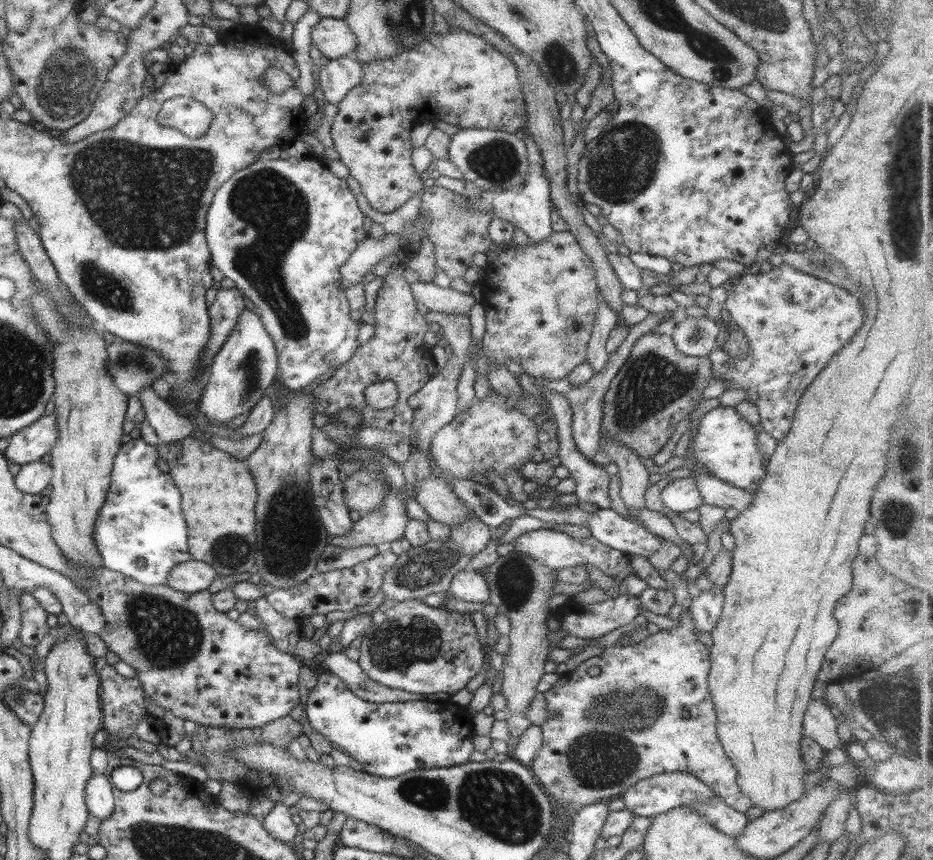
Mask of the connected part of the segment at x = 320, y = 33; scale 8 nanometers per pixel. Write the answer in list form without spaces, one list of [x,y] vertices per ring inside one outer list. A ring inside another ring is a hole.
[[[324,17],[313,28],[311,42],[330,59],[353,55],[359,43],[344,19]]]

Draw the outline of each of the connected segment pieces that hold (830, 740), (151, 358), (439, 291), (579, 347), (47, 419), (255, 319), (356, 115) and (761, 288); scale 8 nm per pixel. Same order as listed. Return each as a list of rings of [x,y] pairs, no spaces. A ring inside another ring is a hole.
[[[824,699],[818,701],[811,700],[803,718],[803,736],[811,738],[820,746],[820,749],[826,752],[842,749],[844,743],[840,737],[838,737],[836,715],[837,713],[834,707],[828,704]]]
[[[116,339],[108,346],[105,369],[124,397],[137,394],[169,372],[169,362],[154,350]]]
[[[414,282],[411,284],[416,303],[430,309],[431,313],[468,315],[477,301],[471,294],[462,294],[452,288],[440,288],[436,284]]]
[[[570,231],[555,232],[545,240],[539,243],[529,242],[527,245],[511,244],[504,246],[500,254],[494,254],[495,257],[488,261],[483,268],[486,276],[479,283],[483,289],[483,298],[480,303],[486,311],[486,333],[482,343],[482,354],[476,359],[476,369],[480,374],[488,374],[491,364],[504,364],[509,360],[517,362],[523,370],[532,378],[543,378],[544,380],[562,380],[581,364],[587,362],[588,342],[592,337],[594,323],[596,323],[596,307],[598,307],[598,284],[596,282],[596,272],[592,261],[577,243],[576,237]]]
[[[56,414],[43,415],[35,423],[15,432],[4,454],[9,460],[21,466],[40,461],[44,454],[48,454],[55,446],[58,435]]]
[[[246,308],[212,361],[208,380],[200,395],[200,415],[208,421],[224,423],[252,411],[258,402],[263,401],[268,386],[273,386],[275,382],[278,358],[274,342],[259,316]]]
[[[450,27],[449,31],[443,34],[433,32],[426,40],[420,41],[420,44],[410,47],[409,50],[404,49],[402,52],[386,57],[385,59],[371,60],[368,61],[368,64],[361,64],[361,66],[362,73],[364,73],[362,82],[360,82],[358,86],[354,86],[354,88],[352,88],[352,90],[350,90],[350,92],[348,92],[348,94],[337,104],[338,110],[335,117],[331,119],[331,137],[333,146],[340,155],[339,159],[349,168],[349,176],[357,180],[369,205],[378,212],[388,214],[398,210],[417,192],[425,188],[424,179],[421,175],[416,173],[412,165],[413,146],[409,137],[413,128],[424,123],[438,121],[440,120],[439,116],[441,116],[441,114],[455,114],[456,116],[460,116],[457,122],[459,122],[461,128],[492,129],[499,130],[500,132],[508,132],[510,134],[515,134],[515,132],[522,130],[524,124],[527,122],[527,106],[520,79],[518,79],[518,70],[516,70],[516,66],[512,64],[512,60],[509,59],[509,56],[496,50],[495,47],[488,44],[476,33],[471,33],[456,27]]]
[[[784,263],[770,269],[764,268],[759,274],[752,274],[746,271],[744,274],[736,277],[734,287],[732,287],[732,290],[728,291],[727,294],[728,299],[727,303],[724,304],[724,308],[728,309],[728,316],[731,316],[732,320],[736,321],[736,324],[739,326],[739,330],[746,334],[746,338],[748,338],[748,355],[746,355],[744,359],[734,359],[719,352],[709,356],[708,362],[713,370],[713,376],[715,378],[720,377],[724,380],[726,383],[726,390],[734,388],[742,388],[742,390],[746,390],[746,400],[753,402],[760,411],[762,430],[770,434],[777,443],[782,442],[782,440],[784,440],[786,435],[790,432],[796,408],[799,406],[799,400],[804,394],[804,391],[814,382],[814,379],[828,364],[828,361],[832,359],[832,357],[834,357],[840,349],[844,349],[844,346],[848,344],[850,339],[856,335],[856,332],[858,332],[863,325],[864,310],[862,310],[862,304],[860,304],[860,300],[850,294],[848,290],[834,286],[834,284],[829,284],[827,281],[819,280],[819,278],[805,273],[804,270],[796,270],[796,268],[792,268],[792,266],[788,266],[788,264]]]

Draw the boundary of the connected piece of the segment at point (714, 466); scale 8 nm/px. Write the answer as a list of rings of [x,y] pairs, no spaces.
[[[718,407],[704,415],[698,424],[690,449],[694,460],[706,467],[712,475],[738,488],[754,492],[765,475],[760,449],[756,445],[756,431],[734,407]]]

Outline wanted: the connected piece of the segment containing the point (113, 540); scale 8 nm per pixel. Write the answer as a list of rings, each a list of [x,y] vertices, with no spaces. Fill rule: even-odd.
[[[131,439],[124,443],[113,462],[111,485],[94,527],[94,542],[98,546],[98,554],[102,557],[103,566],[108,570],[120,572],[144,586],[162,586],[167,584],[172,569],[192,556],[188,552],[188,530],[180,510],[180,490],[176,488],[172,476],[158,469],[159,450],[146,444],[144,440]],[[142,558],[145,566],[138,566],[136,560]]]

